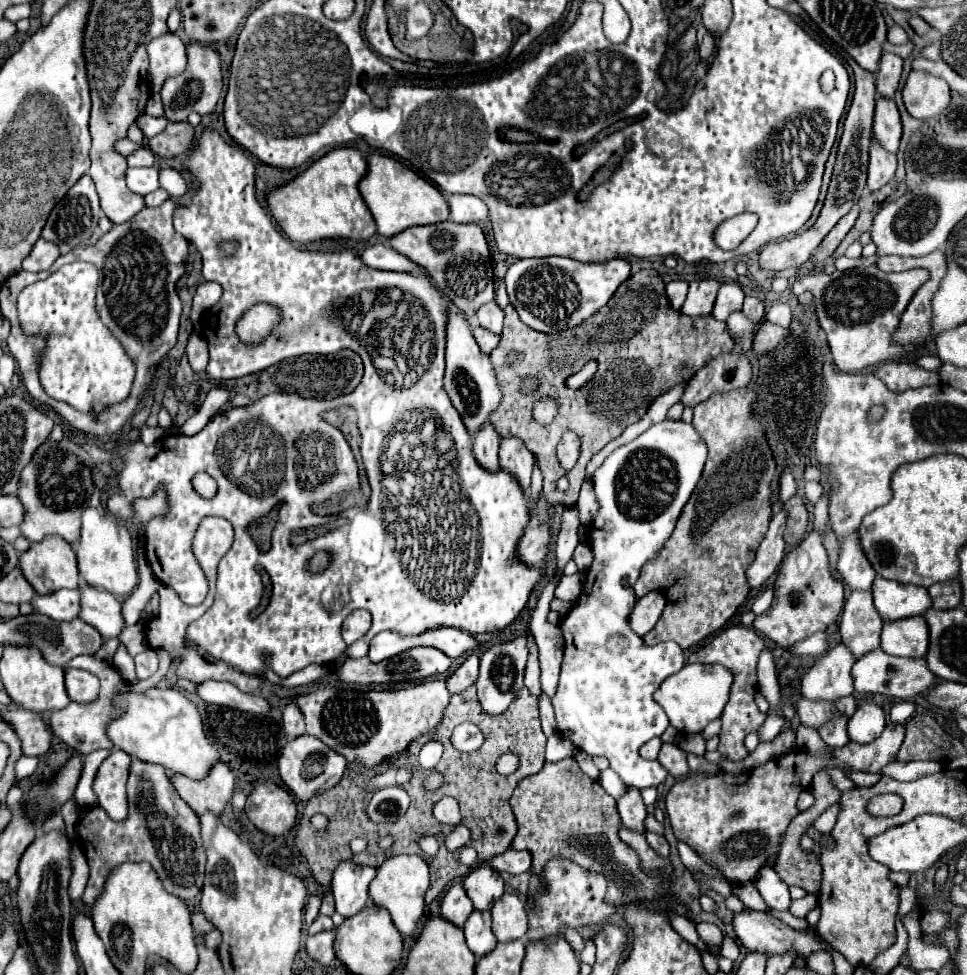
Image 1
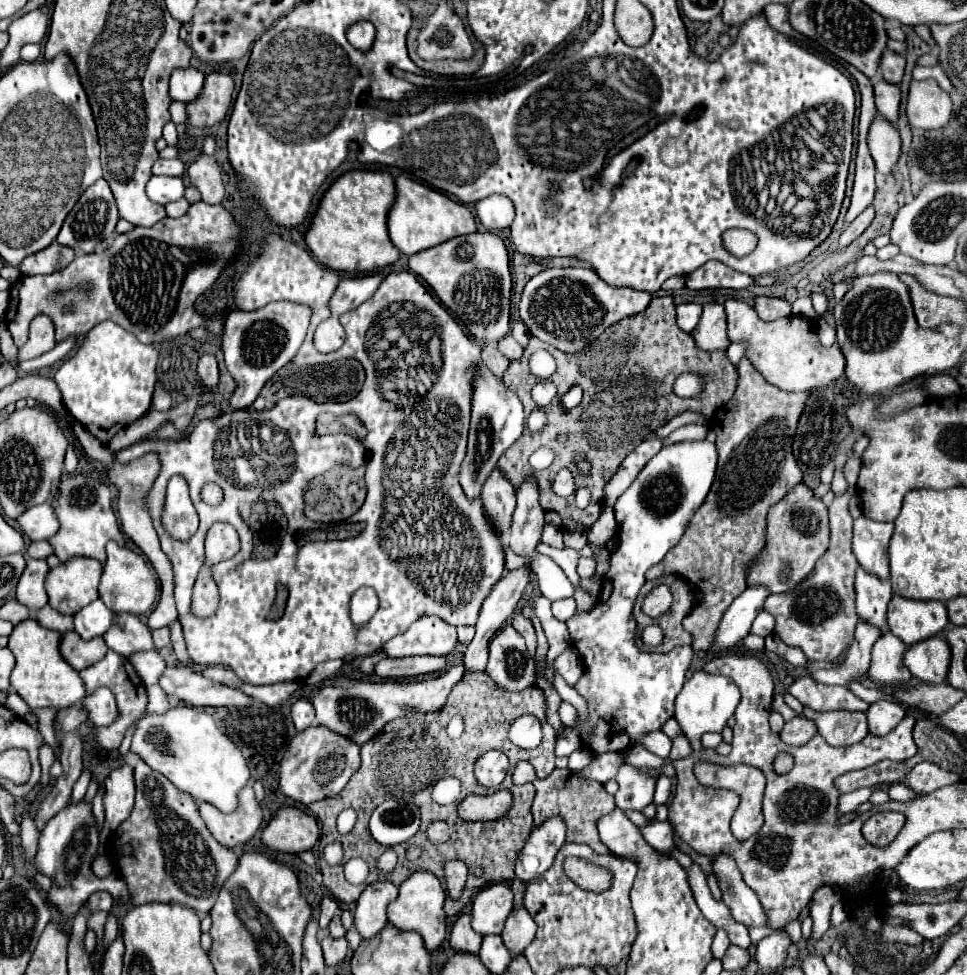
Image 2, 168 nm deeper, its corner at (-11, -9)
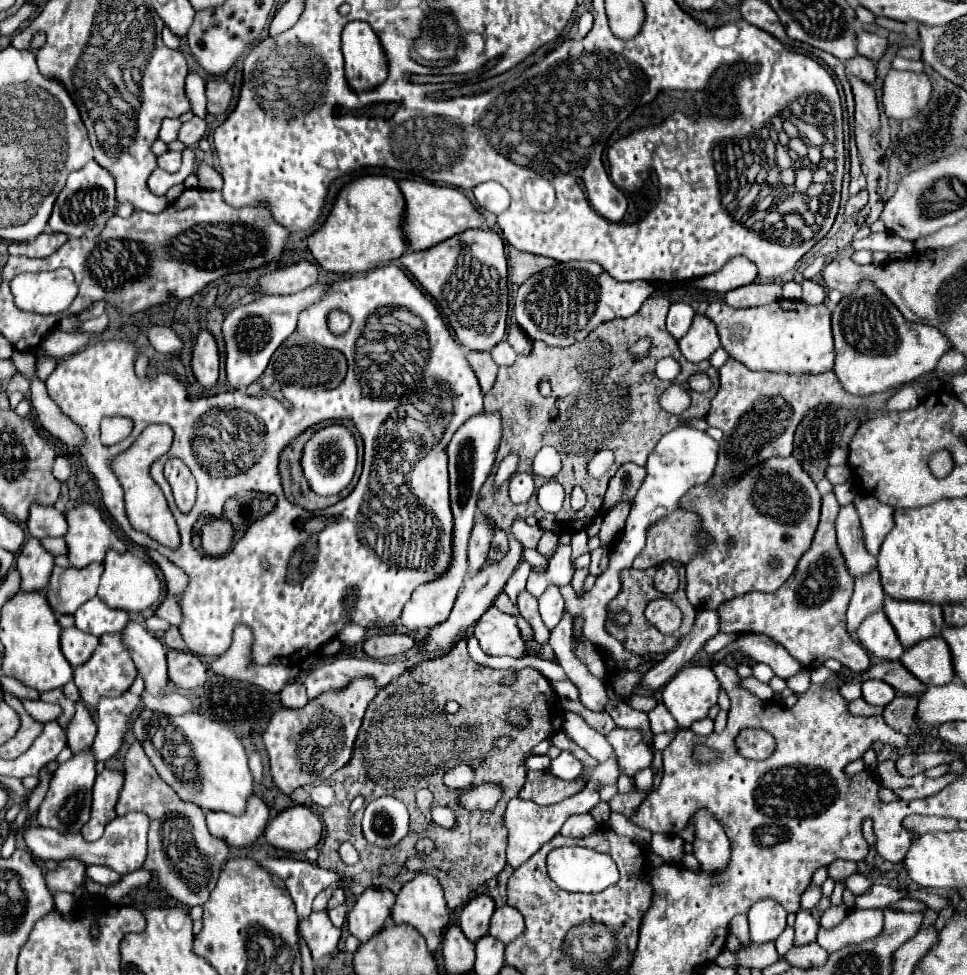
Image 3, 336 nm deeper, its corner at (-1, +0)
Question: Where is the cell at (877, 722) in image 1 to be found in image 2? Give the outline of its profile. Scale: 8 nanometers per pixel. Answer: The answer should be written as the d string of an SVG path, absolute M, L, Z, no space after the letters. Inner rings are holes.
M879 699L867 711L869 733L887 735L903 717L905 717L905 709L899 703L887 701L887 699Z

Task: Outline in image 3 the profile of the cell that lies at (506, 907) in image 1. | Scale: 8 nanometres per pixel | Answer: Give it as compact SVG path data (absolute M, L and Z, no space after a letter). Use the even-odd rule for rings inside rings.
M501 906L493 912L489 934L493 934L493 938L501 940L503 944L509 944L523 932L523 928L525 926L521 912L515 910L513 906Z

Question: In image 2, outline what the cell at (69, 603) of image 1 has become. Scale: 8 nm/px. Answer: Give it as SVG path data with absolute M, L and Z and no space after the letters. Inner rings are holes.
M101 599L93 601L91 605L75 613L75 631L87 641L105 635L113 623L115 623L115 613L107 609L105 603L101 603Z

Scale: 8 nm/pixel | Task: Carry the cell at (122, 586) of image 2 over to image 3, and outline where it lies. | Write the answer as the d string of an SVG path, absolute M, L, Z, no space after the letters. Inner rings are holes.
M109 550L103 560L103 566L105 566L105 570L101 574L97 598L101 602L105 602L109 608L119 608L119 610L127 610L127 612L141 612L159 600L161 580L157 576L155 566L149 564L149 560L139 558L131 552L119 554L115 550Z

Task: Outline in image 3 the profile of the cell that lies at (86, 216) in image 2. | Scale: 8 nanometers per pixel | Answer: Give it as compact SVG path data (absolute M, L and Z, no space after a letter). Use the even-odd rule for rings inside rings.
M89 162L83 170L69 174L65 188L61 190L53 214L49 218L49 228L53 232L63 232L69 238L81 238L89 228L103 226L111 214L115 214L115 182L107 170L103 170L97 162Z

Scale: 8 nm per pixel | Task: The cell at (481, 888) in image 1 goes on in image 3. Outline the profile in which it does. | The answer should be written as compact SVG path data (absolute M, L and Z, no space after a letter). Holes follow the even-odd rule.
M477 894L469 900L469 904L461 910L459 926L463 934L475 942L477 938L485 936L489 930L489 918L495 910L495 902L489 894Z

